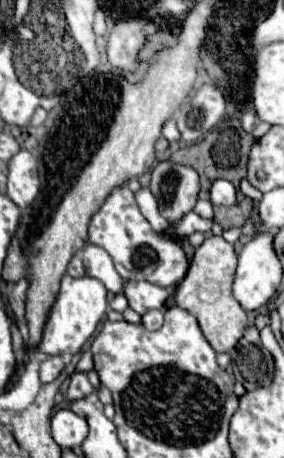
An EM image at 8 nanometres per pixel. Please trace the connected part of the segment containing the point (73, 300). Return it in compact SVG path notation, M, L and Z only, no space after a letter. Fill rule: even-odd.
M69 274L61 280L61 290L57 294L57 300L51 306L51 312L47 316L43 338L39 342L39 350L45 354L77 354L81 346L93 336L97 330L97 324L105 316L107 310L107 290L97 278L71 278Z

